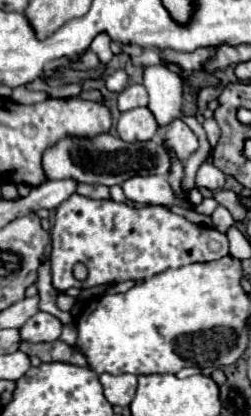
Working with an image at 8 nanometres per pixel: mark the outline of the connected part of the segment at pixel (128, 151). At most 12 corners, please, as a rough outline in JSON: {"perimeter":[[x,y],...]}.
{"perimeter":[[65,136],[43,154],[47,180],[123,184],[167,174],[161,140]]}

